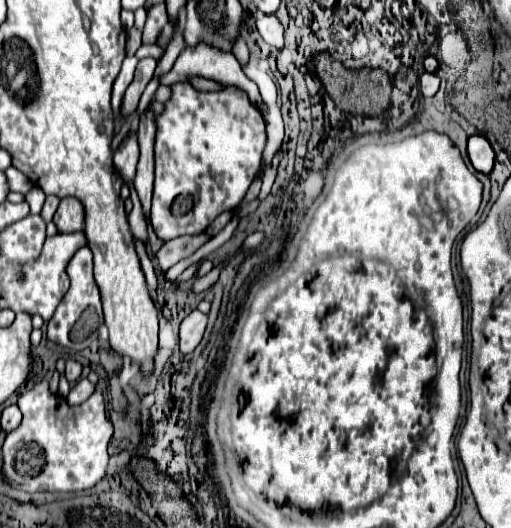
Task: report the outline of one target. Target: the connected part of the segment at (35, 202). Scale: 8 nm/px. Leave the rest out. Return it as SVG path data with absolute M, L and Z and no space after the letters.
M33 186L25 195L25 200L30 206L30 215L40 214L46 195L37 186Z

